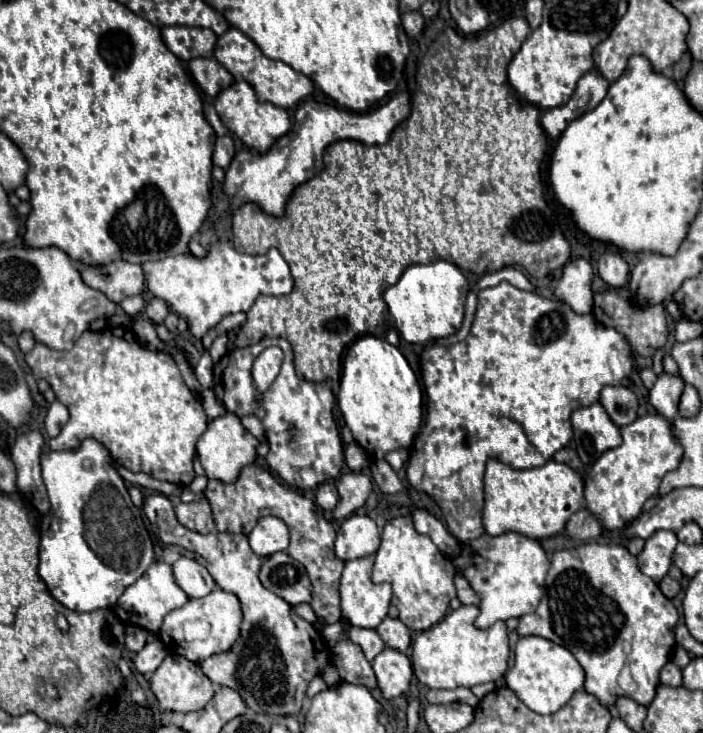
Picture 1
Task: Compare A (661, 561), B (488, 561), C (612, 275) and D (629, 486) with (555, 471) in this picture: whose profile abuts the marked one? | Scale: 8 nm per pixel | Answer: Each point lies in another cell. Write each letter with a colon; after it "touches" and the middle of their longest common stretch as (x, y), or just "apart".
A: apart
B: touches (518, 533)
C: apart
D: touches (583, 492)

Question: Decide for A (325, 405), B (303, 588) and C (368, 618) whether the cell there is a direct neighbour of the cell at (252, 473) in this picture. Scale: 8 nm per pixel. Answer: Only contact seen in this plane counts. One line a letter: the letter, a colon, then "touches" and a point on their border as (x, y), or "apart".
A: touches (285, 483)
B: touches (305, 570)
C: touches (339, 591)

